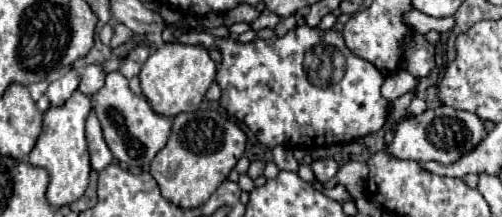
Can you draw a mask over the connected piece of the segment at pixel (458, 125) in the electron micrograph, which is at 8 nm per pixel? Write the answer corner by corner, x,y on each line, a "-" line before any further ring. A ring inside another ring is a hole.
439,106
433,110
425,110
419,116
403,118
393,130
393,140
387,146
387,152
399,160
437,160
441,164
453,164
453,160
459,160
465,152
473,150
481,136
485,136
485,126
475,114
461,112
449,106

